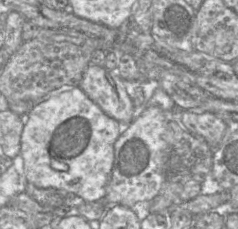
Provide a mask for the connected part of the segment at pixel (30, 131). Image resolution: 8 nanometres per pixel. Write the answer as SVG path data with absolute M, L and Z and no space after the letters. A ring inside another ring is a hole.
M79 86L55 92L35 103L23 126L20 155L26 181L37 188L74 193L85 202L105 200L114 163L114 143L121 134L122 124L105 114Z

